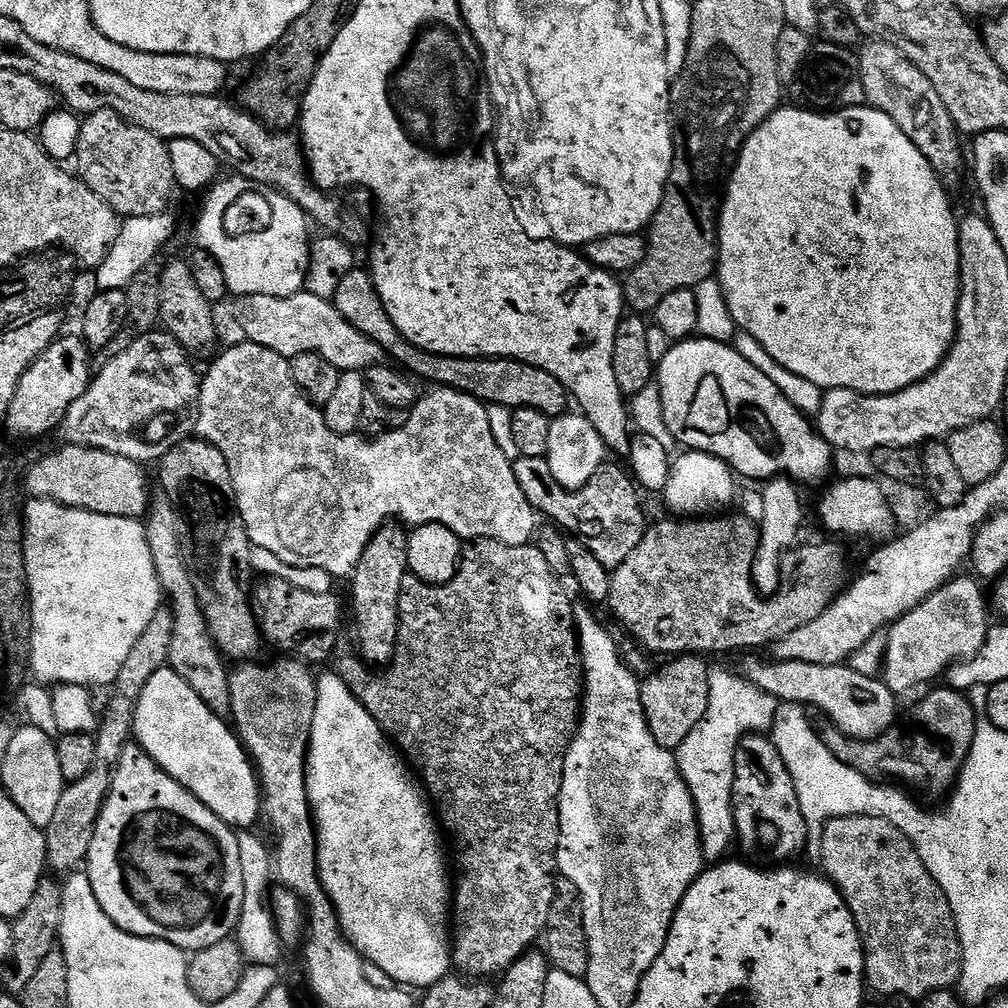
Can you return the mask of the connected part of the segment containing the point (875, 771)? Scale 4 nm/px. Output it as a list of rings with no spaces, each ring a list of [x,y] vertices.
[[[947,686],[935,688],[931,689],[933,692],[929,696],[924,696],[920,700],[920,713],[912,720],[912,724],[916,728],[893,726],[873,740],[855,740],[853,736],[848,736],[842,730],[838,730],[838,726],[827,718],[820,718],[820,721],[817,719],[814,727],[822,738],[822,742],[830,750],[830,754],[834,754],[834,758],[838,758],[838,762],[846,762],[846,766],[858,770],[866,777],[888,778],[884,776],[893,776],[896,780],[905,780],[909,784],[909,786],[907,785],[909,789],[917,788],[920,792],[929,792],[932,796],[942,795],[941,797],[943,797],[955,788],[966,758],[974,746],[978,714],[974,710],[971,699],[965,693],[956,692]]]

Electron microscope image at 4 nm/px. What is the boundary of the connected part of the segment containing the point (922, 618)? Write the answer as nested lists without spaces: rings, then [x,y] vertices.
[[[964,575],[949,580],[887,629],[882,679],[891,692],[903,694],[919,684],[931,685],[936,682],[931,680],[939,676],[941,679],[953,664],[969,660],[982,648],[982,642],[986,642],[990,627],[990,604],[984,601],[981,581]]]

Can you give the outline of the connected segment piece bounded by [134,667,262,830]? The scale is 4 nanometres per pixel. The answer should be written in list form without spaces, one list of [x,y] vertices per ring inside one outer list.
[[[167,667],[158,670],[158,674],[146,682],[146,690],[142,690],[142,698],[138,698],[136,707],[134,740],[163,772],[186,786],[190,794],[197,796],[206,807],[214,810],[214,814],[218,814],[218,818],[222,818],[222,822],[231,824],[233,829],[251,829],[252,823],[261,819],[262,789],[258,773],[239,736],[221,717],[212,713],[210,706],[206,706],[206,702],[202,702],[202,698],[198,698],[198,694],[194,694],[186,682],[182,682],[182,678],[178,678],[174,669]]]

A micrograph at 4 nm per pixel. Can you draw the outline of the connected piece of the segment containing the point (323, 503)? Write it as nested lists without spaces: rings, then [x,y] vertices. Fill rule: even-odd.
[[[301,291],[286,298],[274,298],[266,294],[254,294],[253,296],[241,296],[236,303],[236,324],[244,331],[244,336],[253,342],[242,342],[224,351],[209,368],[200,386],[199,394],[196,394],[196,432],[195,435],[201,440],[210,442],[226,458],[226,466],[230,466],[230,478],[236,495],[236,510],[239,512],[242,522],[246,526],[246,534],[253,548],[270,550],[270,554],[278,554],[282,562],[299,568],[313,568],[314,570],[326,570],[334,578],[351,577],[352,572],[358,566],[358,558],[362,558],[362,550],[370,542],[372,535],[389,522],[399,522],[404,526],[415,526],[418,524],[441,524],[454,534],[458,534],[461,541],[471,542],[474,540],[497,540],[506,542],[510,546],[522,546],[533,539],[538,527],[537,513],[532,511],[530,502],[526,502],[526,495],[522,494],[517,479],[514,478],[512,461],[498,450],[498,442],[494,442],[494,434],[490,434],[490,418],[488,409],[481,401],[475,400],[473,396],[454,388],[433,387],[419,397],[412,405],[409,414],[409,422],[406,426],[392,431],[387,431],[383,436],[365,438],[359,434],[350,436],[339,436],[336,431],[326,426],[323,411],[312,404],[304,396],[304,391],[294,381],[292,363],[289,358],[298,354],[313,352],[324,356],[326,362],[334,362],[345,372],[359,372],[367,370],[373,364],[385,363],[386,357],[382,346],[378,342],[370,342],[366,334],[354,330],[342,314],[338,314],[335,303],[314,298],[314,294]]]

